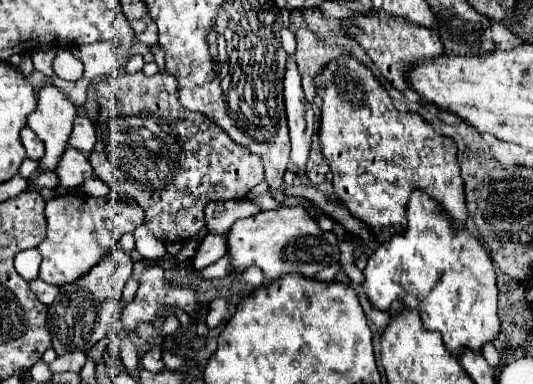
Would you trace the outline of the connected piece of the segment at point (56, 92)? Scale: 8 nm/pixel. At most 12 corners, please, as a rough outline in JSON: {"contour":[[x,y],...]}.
{"contour":[[45,85],[27,125],[45,143],[37,173],[57,167],[77,107]]}

